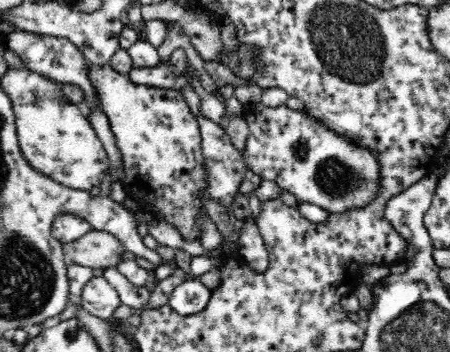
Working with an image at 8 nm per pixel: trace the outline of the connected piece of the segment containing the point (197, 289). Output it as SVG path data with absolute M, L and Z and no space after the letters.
M184 280L168 295L168 304L179 315L195 315L205 309L211 294L200 280Z

